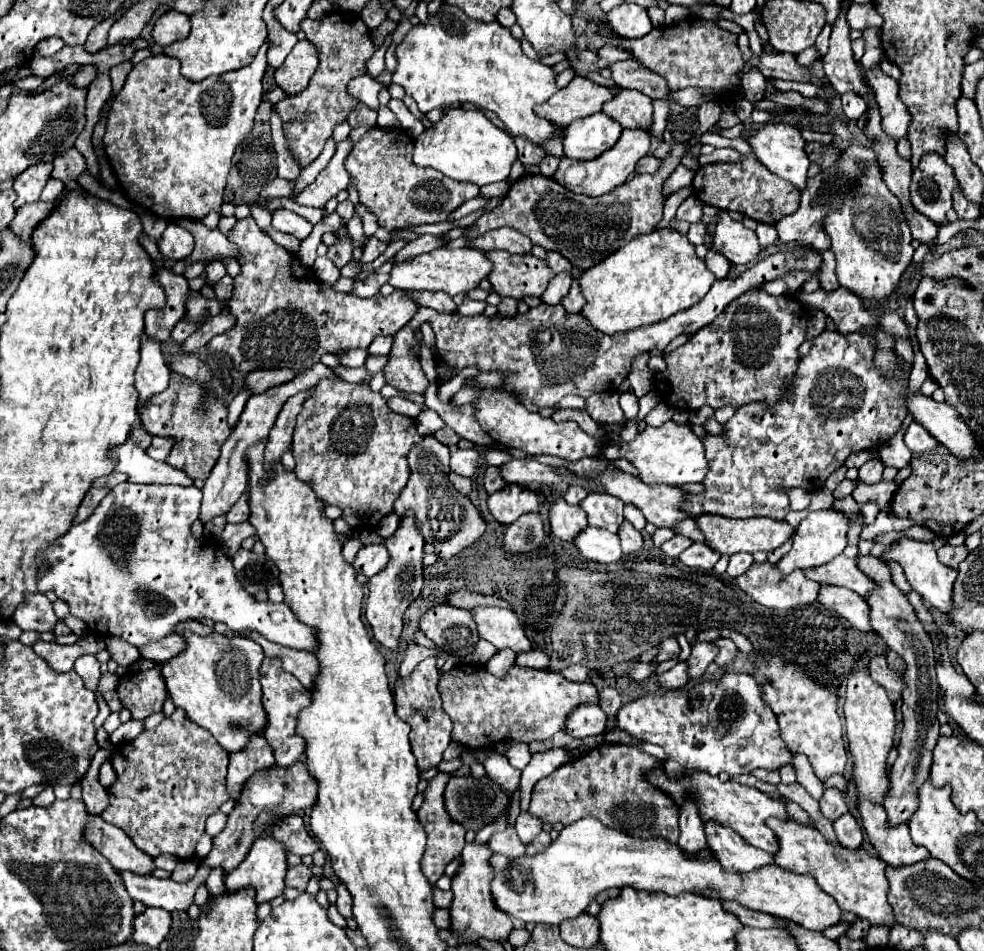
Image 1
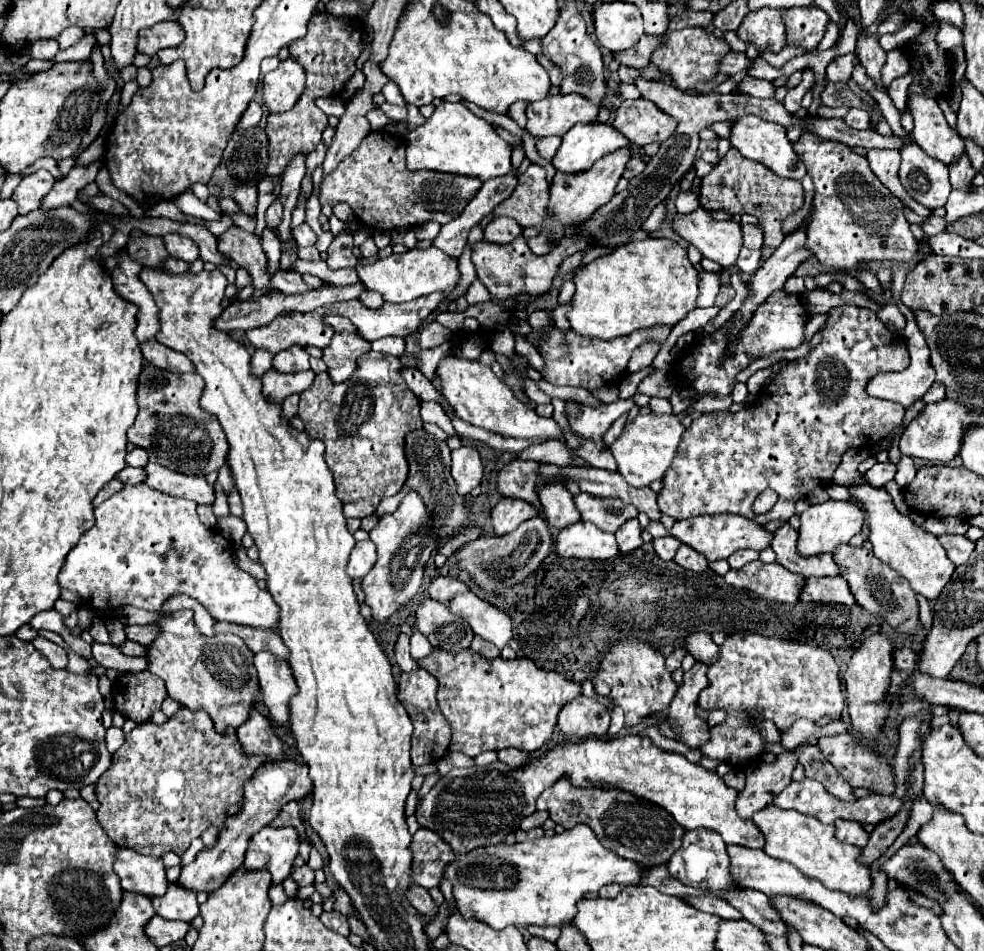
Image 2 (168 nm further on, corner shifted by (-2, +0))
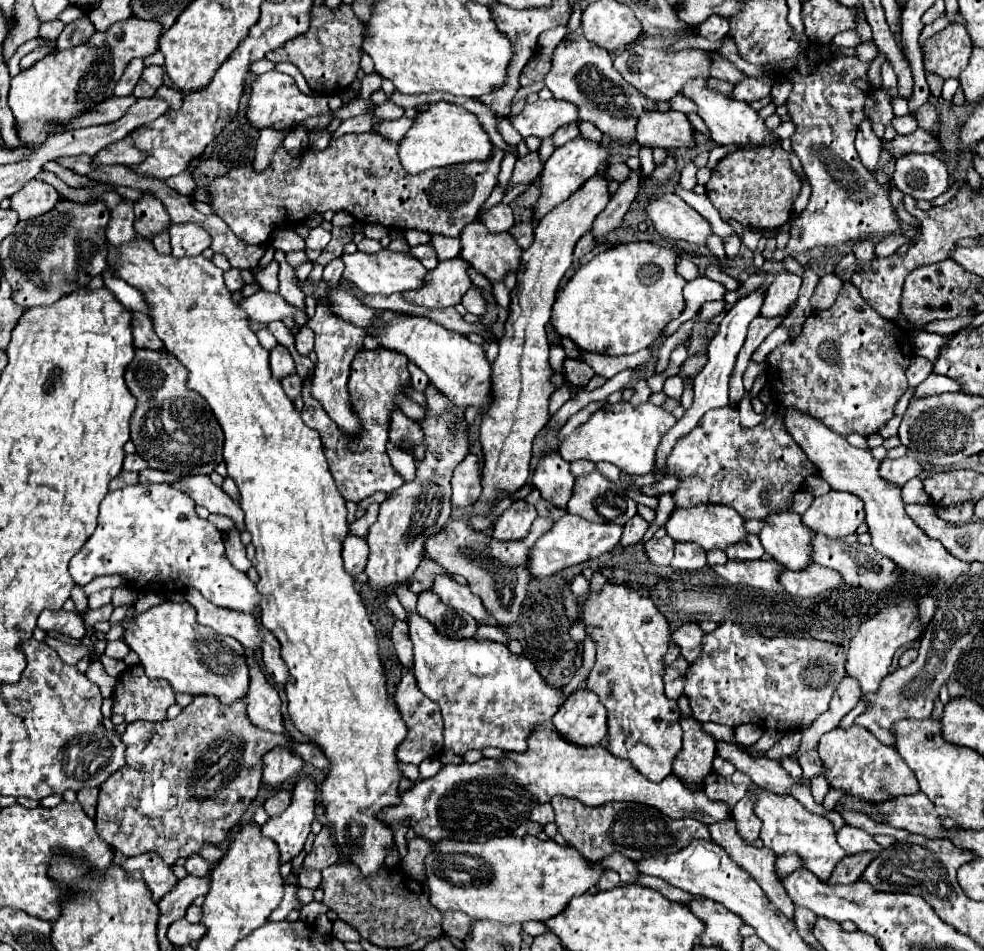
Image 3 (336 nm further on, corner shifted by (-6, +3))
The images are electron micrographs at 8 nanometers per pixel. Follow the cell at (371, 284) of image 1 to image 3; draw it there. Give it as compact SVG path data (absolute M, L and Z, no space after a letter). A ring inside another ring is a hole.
M259 290L255 292L253 296L247 296L239 302L249 320L255 320L255 322L261 322L261 324L269 324L269 322L275 322L275 320L285 320L285 318L293 318L295 314L303 314L307 316L307 310L299 310L297 306L289 304L281 294L277 292L265 292L265 290Z

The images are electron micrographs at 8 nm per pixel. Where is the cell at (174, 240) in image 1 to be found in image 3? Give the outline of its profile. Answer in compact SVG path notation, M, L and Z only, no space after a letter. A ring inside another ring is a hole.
M189 222L189 224L171 224L169 234L171 234L171 248L173 248L171 254L175 258L199 256L211 244L209 234L193 222Z

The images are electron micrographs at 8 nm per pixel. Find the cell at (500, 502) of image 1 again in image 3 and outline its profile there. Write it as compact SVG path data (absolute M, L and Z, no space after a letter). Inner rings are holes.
M515 500L511 504L511 508L505 510L497 518L493 536L495 536L495 540L503 540L503 542L525 538L531 528L531 522L535 518L537 518L537 510L531 504L527 504L525 500Z

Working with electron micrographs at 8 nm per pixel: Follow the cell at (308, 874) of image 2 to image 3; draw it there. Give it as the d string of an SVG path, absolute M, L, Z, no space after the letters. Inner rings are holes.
M303 868L297 882L299 882L299 886L305 886L305 888L317 888L321 884L321 872L311 870L311 868Z

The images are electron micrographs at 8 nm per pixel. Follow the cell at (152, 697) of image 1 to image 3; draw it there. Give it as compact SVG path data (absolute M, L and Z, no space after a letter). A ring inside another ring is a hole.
M141 664L127 668L113 692L113 714L125 716L125 722L135 720L165 720L167 708L175 704L175 694L167 680L149 680Z

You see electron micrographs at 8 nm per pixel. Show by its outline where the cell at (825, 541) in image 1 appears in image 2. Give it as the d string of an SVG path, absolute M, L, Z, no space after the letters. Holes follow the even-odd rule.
M829 499L827 503L811 505L801 515L797 549L803 557L811 557L811 555L819 555L819 553L831 553L837 545L849 543L849 539L853 535L857 535L861 531L861 527L863 527L863 511L851 501L833 501L833 499Z

